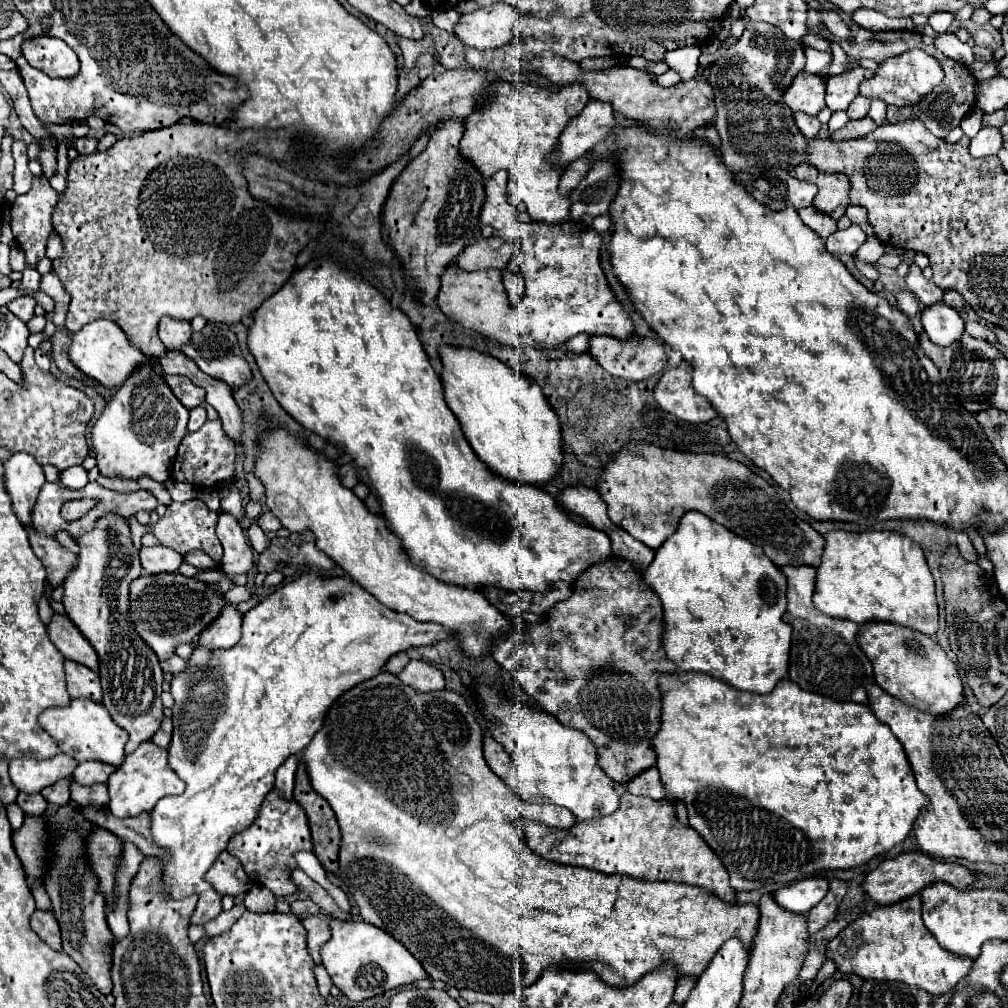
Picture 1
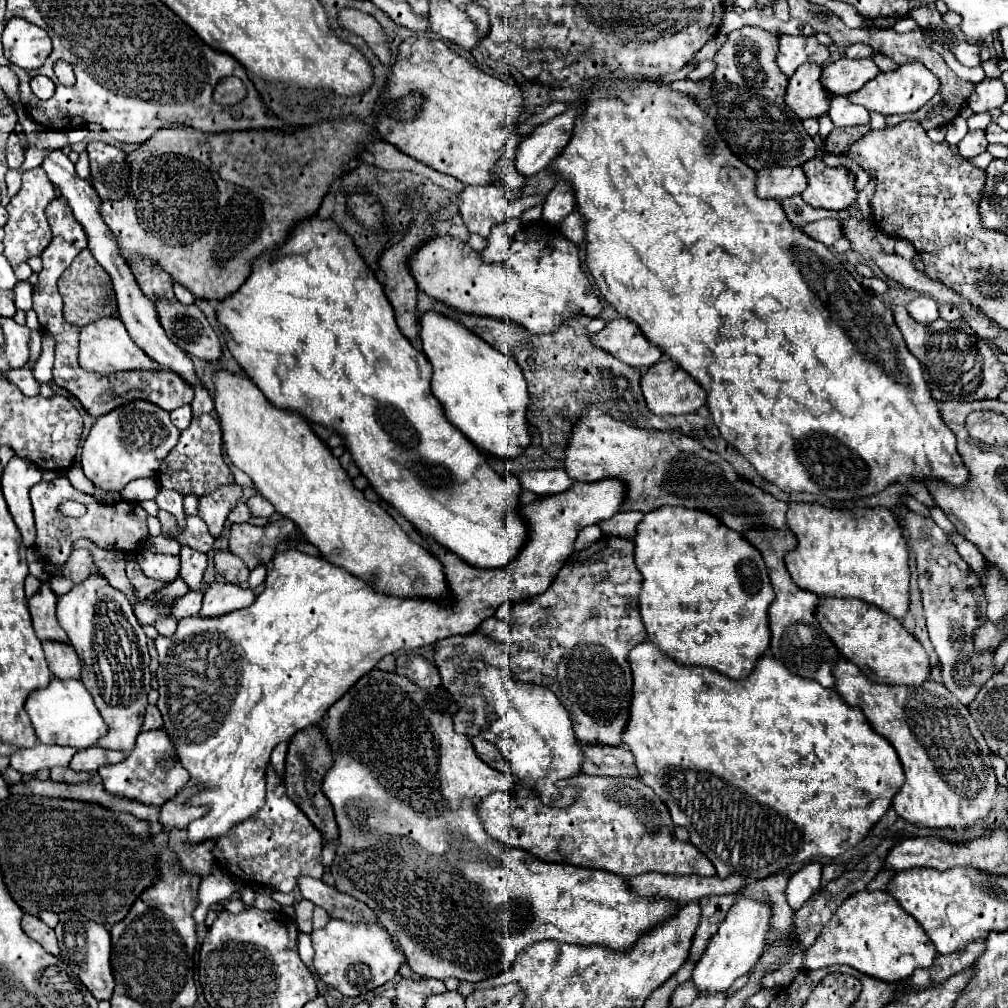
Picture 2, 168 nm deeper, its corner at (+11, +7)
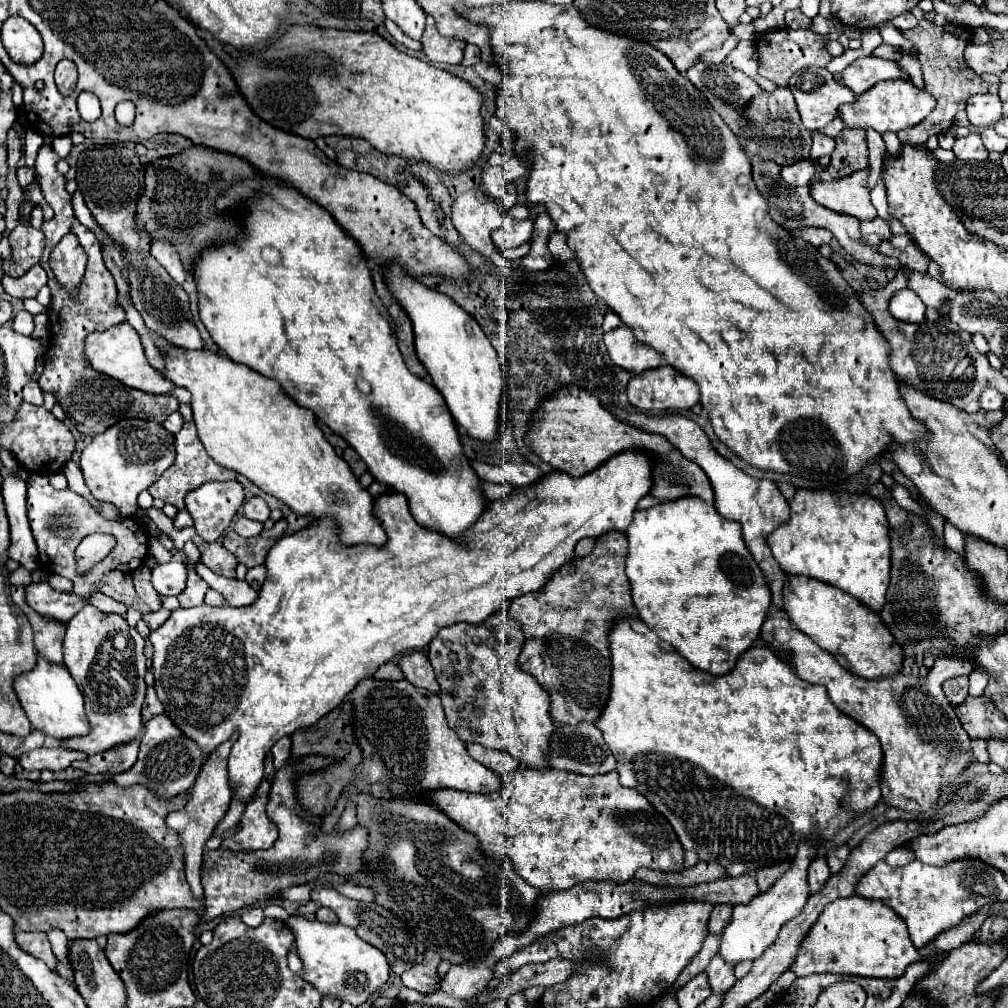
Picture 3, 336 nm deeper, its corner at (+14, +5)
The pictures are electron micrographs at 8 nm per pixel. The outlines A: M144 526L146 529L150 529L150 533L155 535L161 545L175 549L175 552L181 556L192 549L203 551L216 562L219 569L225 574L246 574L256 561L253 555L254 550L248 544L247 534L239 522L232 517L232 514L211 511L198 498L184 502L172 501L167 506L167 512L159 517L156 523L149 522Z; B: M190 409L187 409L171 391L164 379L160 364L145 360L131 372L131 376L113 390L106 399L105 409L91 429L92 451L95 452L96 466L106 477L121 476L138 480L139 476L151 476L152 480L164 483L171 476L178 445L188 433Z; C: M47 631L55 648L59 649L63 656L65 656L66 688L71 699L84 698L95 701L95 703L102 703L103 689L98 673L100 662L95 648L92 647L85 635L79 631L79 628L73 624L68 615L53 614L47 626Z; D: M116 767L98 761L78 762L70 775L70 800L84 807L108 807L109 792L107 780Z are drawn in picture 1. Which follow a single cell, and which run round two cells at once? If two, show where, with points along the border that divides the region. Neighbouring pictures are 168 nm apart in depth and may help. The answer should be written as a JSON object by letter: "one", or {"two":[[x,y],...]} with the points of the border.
{"A":{"two":[[220,512],[215,525],[215,534],[222,549],[218,565]]},"B":"one","C":{"two":[[65,660],[74,660],[97,672]]},"D":{"two":[[72,781],[74,780],[81,785],[105,784]]}}

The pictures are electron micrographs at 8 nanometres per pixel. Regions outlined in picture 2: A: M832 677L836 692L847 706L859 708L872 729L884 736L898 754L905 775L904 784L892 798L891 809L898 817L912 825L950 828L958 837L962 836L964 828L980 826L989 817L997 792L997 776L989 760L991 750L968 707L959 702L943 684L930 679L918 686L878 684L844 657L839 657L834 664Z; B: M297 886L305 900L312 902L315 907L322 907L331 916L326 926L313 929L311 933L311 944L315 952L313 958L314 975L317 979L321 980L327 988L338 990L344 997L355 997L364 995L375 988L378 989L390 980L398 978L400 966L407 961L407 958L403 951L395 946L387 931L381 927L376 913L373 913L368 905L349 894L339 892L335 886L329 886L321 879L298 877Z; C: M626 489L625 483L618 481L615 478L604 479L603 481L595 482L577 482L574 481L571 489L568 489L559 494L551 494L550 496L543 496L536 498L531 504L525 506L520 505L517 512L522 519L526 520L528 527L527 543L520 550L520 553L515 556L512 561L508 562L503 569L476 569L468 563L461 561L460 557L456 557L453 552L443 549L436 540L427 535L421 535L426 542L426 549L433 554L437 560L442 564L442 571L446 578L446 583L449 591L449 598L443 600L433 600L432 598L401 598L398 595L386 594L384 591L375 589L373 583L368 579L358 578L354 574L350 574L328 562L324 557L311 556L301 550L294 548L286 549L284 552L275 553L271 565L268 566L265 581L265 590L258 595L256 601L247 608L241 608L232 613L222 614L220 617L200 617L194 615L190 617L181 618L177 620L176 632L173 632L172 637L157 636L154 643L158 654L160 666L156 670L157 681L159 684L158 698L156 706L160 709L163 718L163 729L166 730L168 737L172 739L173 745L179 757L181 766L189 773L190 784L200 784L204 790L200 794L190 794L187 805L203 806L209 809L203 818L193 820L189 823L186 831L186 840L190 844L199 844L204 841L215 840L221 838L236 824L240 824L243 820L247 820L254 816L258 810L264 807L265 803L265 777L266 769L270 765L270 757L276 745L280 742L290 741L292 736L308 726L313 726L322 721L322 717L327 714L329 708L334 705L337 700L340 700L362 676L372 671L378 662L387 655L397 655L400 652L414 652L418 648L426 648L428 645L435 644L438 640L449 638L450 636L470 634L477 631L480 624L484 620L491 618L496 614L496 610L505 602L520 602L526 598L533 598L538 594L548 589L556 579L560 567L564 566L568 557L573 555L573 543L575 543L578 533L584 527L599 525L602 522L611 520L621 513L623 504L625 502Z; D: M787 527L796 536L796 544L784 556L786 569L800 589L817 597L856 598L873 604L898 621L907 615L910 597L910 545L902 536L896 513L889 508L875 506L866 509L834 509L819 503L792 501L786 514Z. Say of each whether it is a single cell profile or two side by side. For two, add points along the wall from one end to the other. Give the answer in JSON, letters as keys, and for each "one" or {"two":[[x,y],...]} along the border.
{"A":"one","B":{"two":[[331,919],[343,919],[350,923],[379,924]]},"C":"one","D":"one"}

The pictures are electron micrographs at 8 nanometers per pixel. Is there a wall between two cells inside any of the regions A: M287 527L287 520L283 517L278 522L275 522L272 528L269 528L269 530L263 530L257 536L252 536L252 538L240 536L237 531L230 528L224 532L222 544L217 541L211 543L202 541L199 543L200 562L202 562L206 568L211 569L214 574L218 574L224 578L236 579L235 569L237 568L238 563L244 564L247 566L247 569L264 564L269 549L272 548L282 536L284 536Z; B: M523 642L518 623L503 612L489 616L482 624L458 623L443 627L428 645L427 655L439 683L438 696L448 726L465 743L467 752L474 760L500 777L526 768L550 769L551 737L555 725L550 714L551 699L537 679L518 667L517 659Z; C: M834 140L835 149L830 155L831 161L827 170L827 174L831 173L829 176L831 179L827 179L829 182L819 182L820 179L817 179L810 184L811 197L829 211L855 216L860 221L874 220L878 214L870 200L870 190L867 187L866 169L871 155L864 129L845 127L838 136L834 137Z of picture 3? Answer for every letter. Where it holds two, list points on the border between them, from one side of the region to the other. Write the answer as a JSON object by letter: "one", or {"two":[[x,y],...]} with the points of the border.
{"A":{"two":[[222,543],[234,556],[237,563]]},"B":{"two":[[465,744],[467,742],[475,742],[489,748],[505,750],[526,767]]},"C":{"two":[[865,171],[861,169],[849,175],[844,175],[841,178],[831,179]]}}

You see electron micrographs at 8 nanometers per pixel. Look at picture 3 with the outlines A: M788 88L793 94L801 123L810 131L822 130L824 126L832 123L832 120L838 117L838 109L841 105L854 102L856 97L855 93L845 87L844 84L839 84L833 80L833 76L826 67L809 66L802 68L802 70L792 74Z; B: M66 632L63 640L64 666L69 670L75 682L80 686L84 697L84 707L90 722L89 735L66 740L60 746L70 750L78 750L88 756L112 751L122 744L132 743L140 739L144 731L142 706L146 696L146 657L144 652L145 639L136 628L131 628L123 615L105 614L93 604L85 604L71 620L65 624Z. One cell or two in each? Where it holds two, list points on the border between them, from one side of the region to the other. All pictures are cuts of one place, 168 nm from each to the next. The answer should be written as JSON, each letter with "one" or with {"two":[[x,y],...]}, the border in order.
{"A":"one","B":"one"}

